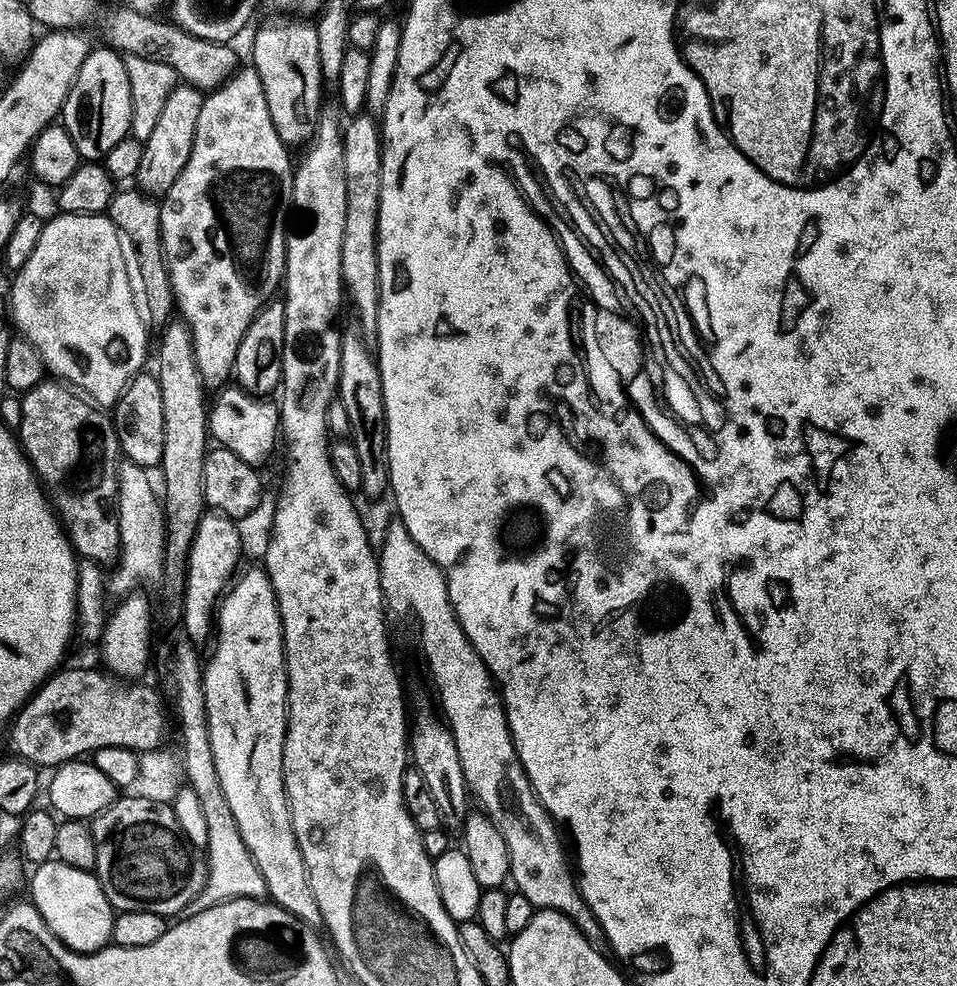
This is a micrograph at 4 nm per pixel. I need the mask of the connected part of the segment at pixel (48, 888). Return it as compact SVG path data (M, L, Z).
M51 859L45 862L45 864L35 865L34 871L36 872L32 876L32 896L30 896L31 903L35 904L38 914L46 922L46 926L49 930L57 936L57 938L62 941L67 948L73 948L75 952L96 952L99 948L105 947L112 939L112 918L114 915L114 909L106 898L106 894L102 890L100 885L100 880L92 872L87 872L86 870L74 870L74 866L66 866L58 859Z

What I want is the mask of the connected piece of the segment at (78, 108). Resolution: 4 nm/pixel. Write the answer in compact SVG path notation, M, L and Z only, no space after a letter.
M108 46L93 47L64 100L62 124L84 162L100 162L106 153L129 135L132 126L132 95L126 78L124 56Z

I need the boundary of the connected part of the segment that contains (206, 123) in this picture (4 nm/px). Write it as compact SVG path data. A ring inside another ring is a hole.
M251 66L242 68L233 71L228 79L215 91L207 93L196 123L196 133L194 134L190 158L186 162L182 174L178 174L174 186L170 186L170 190L163 193L162 199L159 201L160 241L164 251L164 260L168 264L168 277L172 283L174 304L184 323L188 325L192 335L198 374L202 378L202 382L212 390L219 389L221 386L229 383L236 366L236 355L238 354L238 346L242 342L242 334L246 334L246 330L250 326L250 322L258 314L258 310L263 308L269 300L273 299L281 287L284 279L284 259L286 258L286 227L284 228L284 219L287 218L288 212L290 213L290 201L292 198L294 164L293 161L288 161L289 149L276 133L275 126L272 125L270 110L266 106L262 82L258 78L256 69Z

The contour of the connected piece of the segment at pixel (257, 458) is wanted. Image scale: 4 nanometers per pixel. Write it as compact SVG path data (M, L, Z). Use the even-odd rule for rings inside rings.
M224 386L215 393L216 401L208 408L208 434L219 447L229 448L242 462L253 466L260 463L276 448L276 436L281 433L280 409L271 399L254 398L239 386Z

